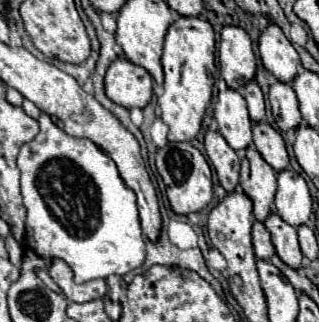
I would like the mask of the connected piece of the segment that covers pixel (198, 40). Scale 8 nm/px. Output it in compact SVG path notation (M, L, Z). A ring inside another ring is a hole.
M178 18L170 24L164 38L164 94L158 98L160 118L170 126L168 140L184 142L196 138L206 106L212 98L212 86L217 69L215 66L216 36L212 24L202 18Z

